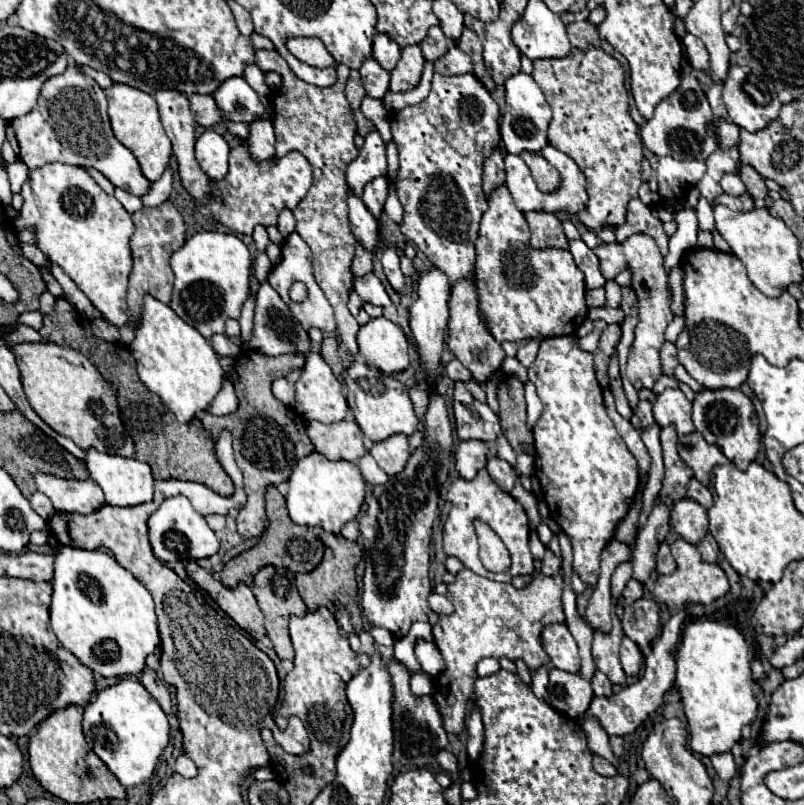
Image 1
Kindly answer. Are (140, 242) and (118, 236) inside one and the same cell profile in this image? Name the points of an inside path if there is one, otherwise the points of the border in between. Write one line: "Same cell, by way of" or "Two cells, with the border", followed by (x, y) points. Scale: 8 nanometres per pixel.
Two cells, with the border (130, 321), (127, 304), (128, 279), (129, 274), (132, 270), (132, 252), (130, 247), (130, 239), (136, 230), (135, 225), (132, 221), (132, 215)

